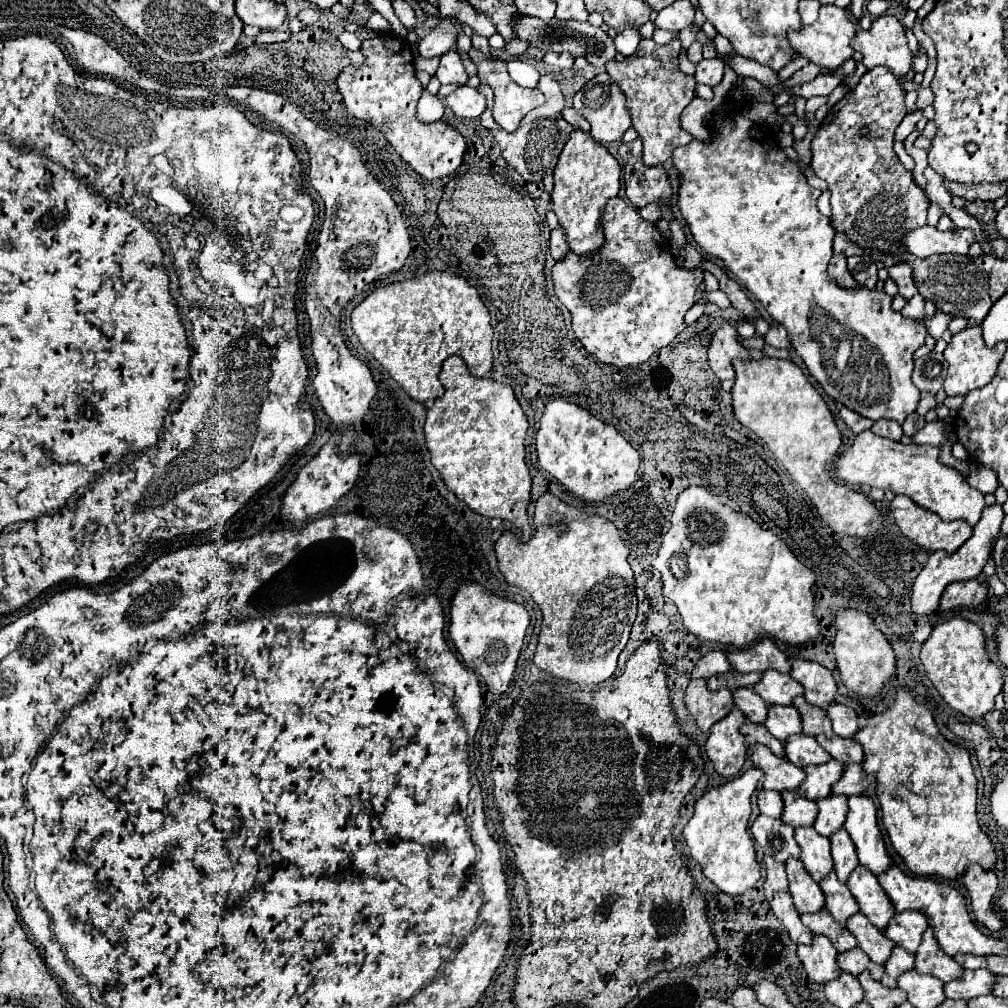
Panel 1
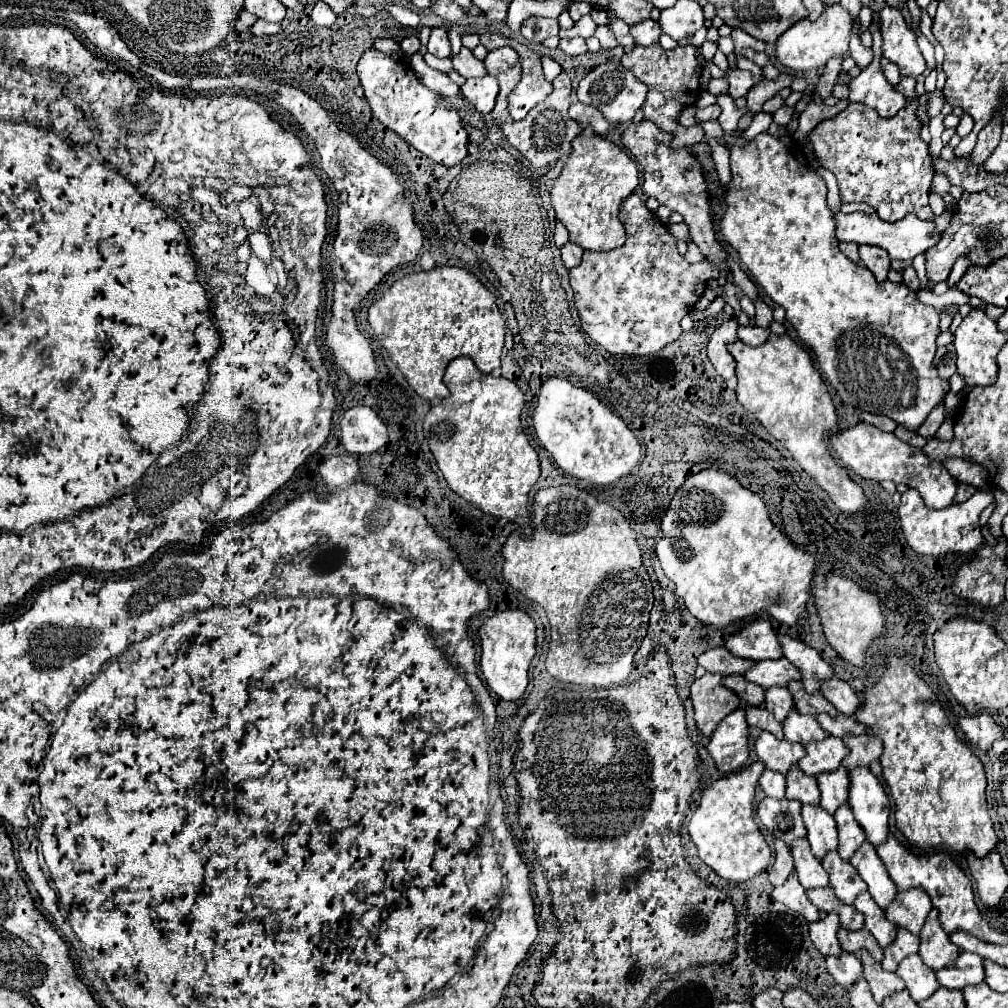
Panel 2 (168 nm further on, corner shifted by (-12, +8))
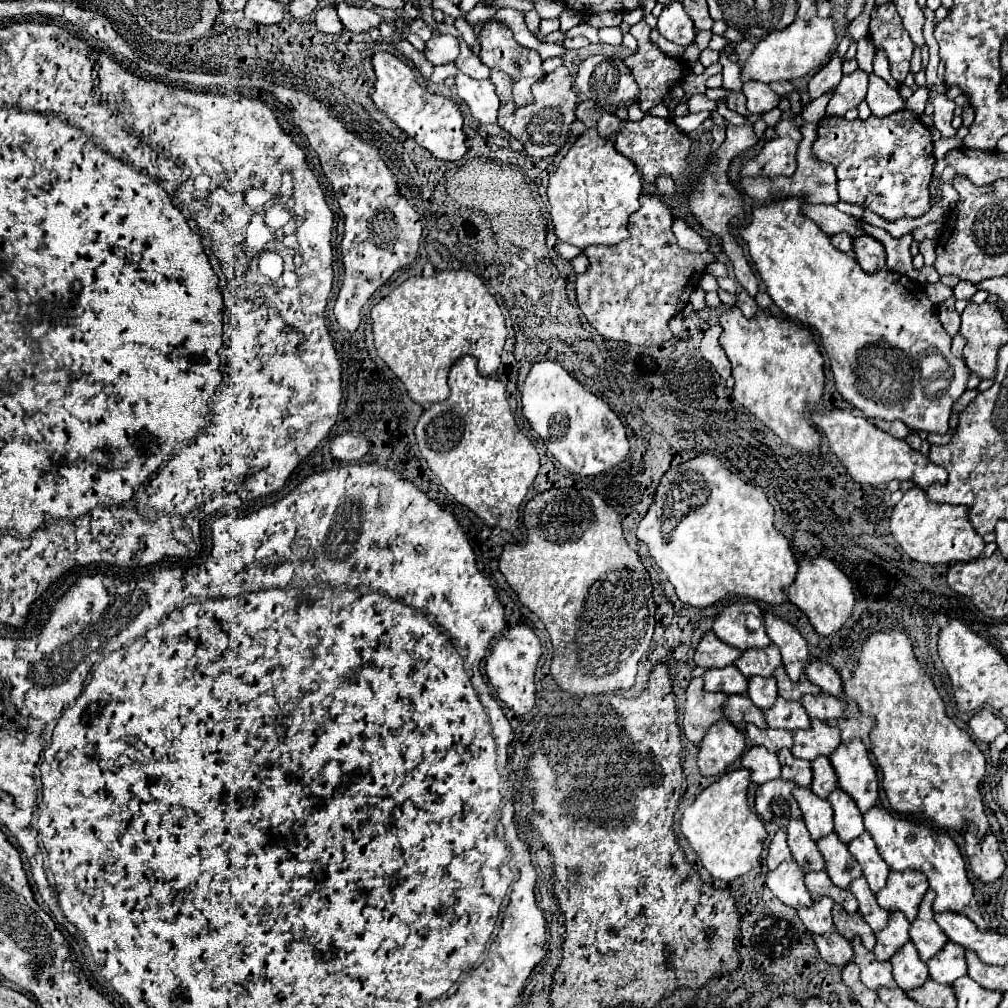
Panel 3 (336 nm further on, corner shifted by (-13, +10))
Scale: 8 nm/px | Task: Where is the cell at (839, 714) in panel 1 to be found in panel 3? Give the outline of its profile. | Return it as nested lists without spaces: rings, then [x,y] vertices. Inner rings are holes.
[[[812,657],[810,663],[806,665],[804,673],[806,673],[806,677],[808,677],[814,685],[818,685],[824,693],[836,695],[836,697],[844,699],[842,679],[840,679],[840,675],[838,675],[828,663],[822,663],[822,661],[818,661],[816,657]]]

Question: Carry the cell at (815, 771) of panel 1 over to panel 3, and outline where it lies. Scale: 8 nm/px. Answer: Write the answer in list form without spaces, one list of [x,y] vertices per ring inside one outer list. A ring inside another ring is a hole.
[[[810,719],[810,729],[794,731],[794,749],[792,755],[814,761],[818,755],[830,755],[832,749],[840,743],[840,729],[832,727],[820,719]]]

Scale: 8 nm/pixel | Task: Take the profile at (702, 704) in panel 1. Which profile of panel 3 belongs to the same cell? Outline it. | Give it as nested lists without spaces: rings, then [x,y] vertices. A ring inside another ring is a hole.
[[[702,677],[690,681],[686,689],[686,705],[684,705],[684,719],[682,729],[690,743],[700,743],[704,731],[718,719],[722,719],[722,701],[726,695],[722,693],[708,693],[702,687]]]

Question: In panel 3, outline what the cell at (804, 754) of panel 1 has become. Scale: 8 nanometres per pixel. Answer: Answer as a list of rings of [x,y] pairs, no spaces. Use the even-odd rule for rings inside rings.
[[[778,697],[774,701],[774,705],[764,711],[764,717],[766,717],[768,727],[790,729],[790,731],[810,727],[810,719],[808,719],[806,709],[802,709],[802,705],[798,701],[786,701],[782,697]]]

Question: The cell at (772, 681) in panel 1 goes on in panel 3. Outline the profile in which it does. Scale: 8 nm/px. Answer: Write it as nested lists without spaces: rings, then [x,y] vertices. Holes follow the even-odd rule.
[[[768,645],[764,649],[746,649],[742,651],[742,655],[734,661],[734,665],[742,671],[744,677],[754,677],[754,675],[760,675],[760,677],[770,677],[772,671],[782,665],[780,663],[782,657],[778,653],[778,647],[776,645]]]

